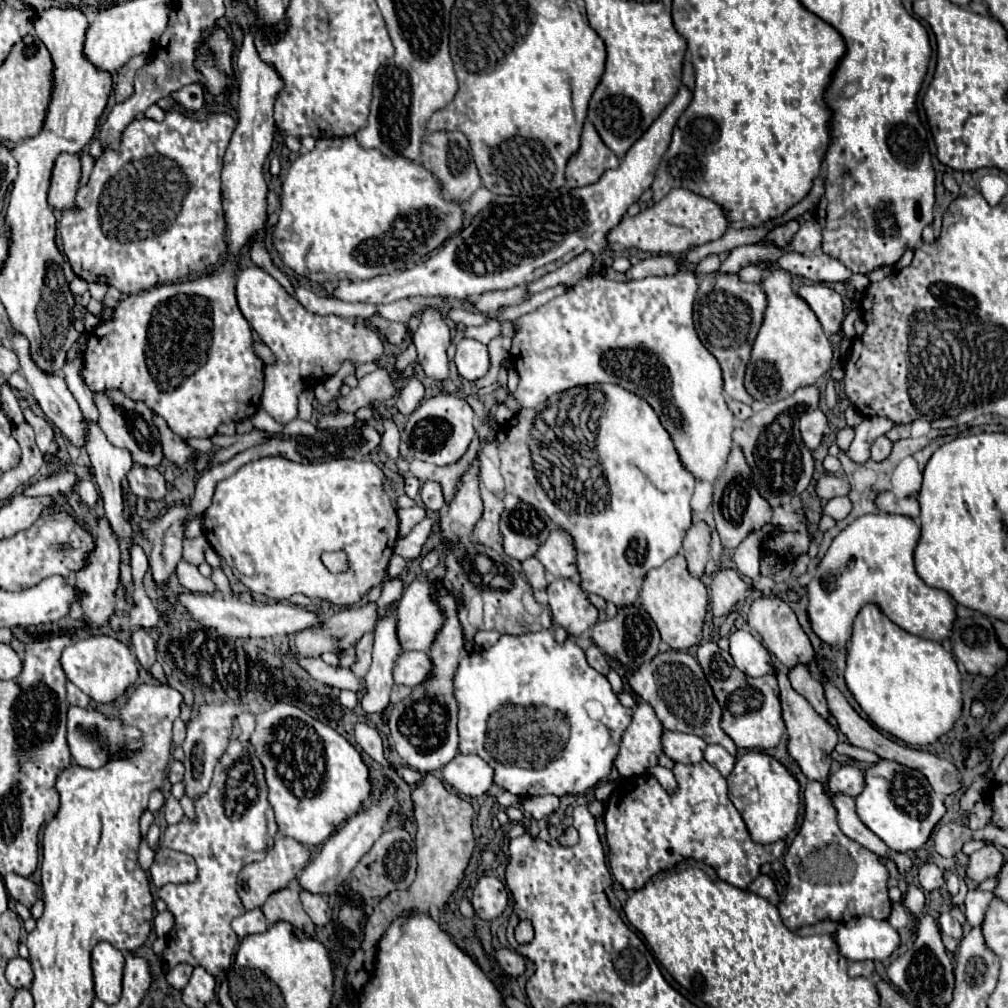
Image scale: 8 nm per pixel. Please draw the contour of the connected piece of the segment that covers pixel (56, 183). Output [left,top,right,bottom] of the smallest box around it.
[49,153,81,209]

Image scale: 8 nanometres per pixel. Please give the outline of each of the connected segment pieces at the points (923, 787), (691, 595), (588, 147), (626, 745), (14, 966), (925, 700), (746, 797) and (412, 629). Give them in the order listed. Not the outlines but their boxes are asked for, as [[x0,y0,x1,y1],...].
[[855,759,945,851],[641,555,707,651],[567,121,615,187],[613,703,663,777],[5,957,33,987],[845,605,961,745],[729,751,799,845],[397,579,443,651]]

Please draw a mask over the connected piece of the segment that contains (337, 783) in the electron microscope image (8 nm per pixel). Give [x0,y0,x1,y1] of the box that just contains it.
[251,703,373,845]

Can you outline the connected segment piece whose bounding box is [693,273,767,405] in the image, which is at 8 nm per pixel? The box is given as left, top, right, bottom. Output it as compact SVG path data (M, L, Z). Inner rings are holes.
M709 273L699 279L699 291L695 297L695 311L693 311L697 335L723 369L725 393L731 399L737 399L747 405L751 405L753 399L747 395L743 387L743 373L749 361L751 345L755 341L755 335L763 319L765 305L767 305L765 293L759 283L743 283L737 279L737 275L721 275L721 273ZM721 307L729 311L721 311Z

